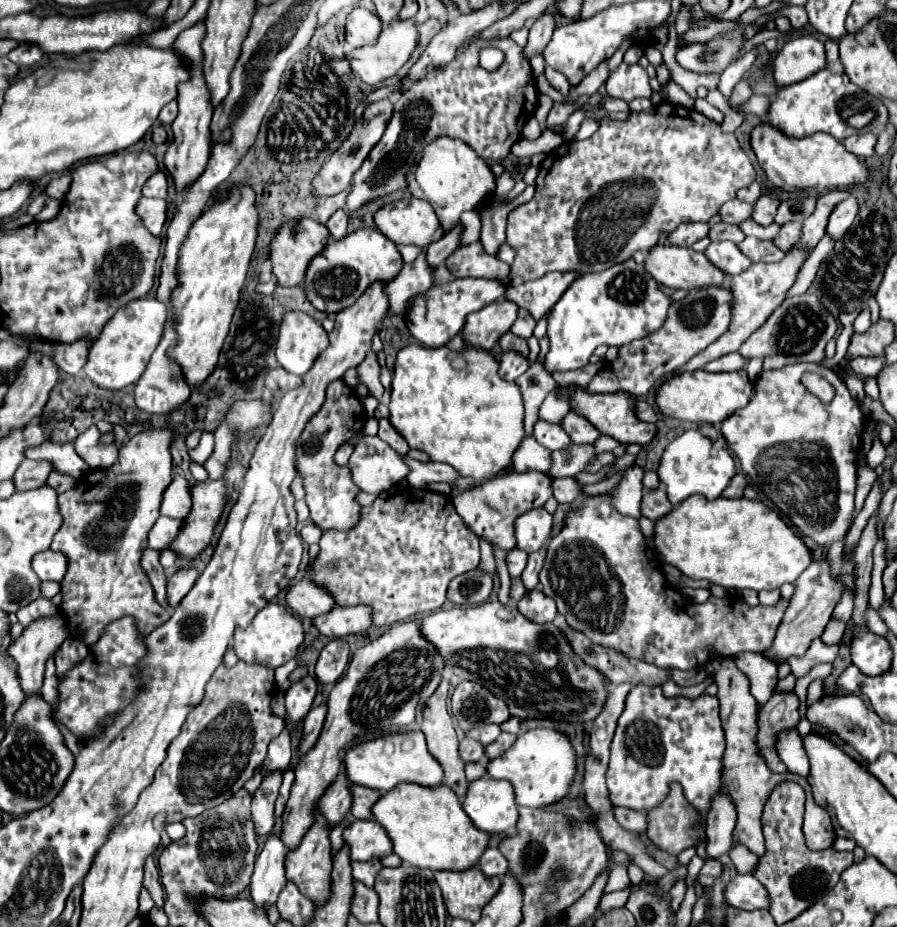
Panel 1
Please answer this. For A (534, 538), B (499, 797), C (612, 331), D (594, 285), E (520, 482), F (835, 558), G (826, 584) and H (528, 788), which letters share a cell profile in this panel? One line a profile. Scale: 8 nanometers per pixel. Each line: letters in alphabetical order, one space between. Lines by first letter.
A
B
C D
E
F
G
H

